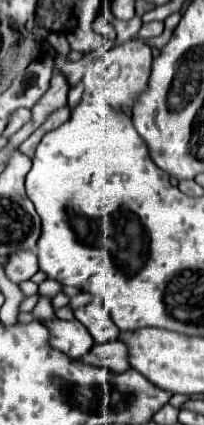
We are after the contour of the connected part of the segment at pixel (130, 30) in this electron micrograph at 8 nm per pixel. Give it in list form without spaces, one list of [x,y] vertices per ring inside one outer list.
[[[135,16],[135,18],[127,20],[127,22],[115,20],[113,26],[115,26],[115,32],[117,32],[115,44],[123,44],[123,42],[131,40],[133,36],[137,36],[137,32],[139,32],[139,28],[141,28],[141,16]]]

